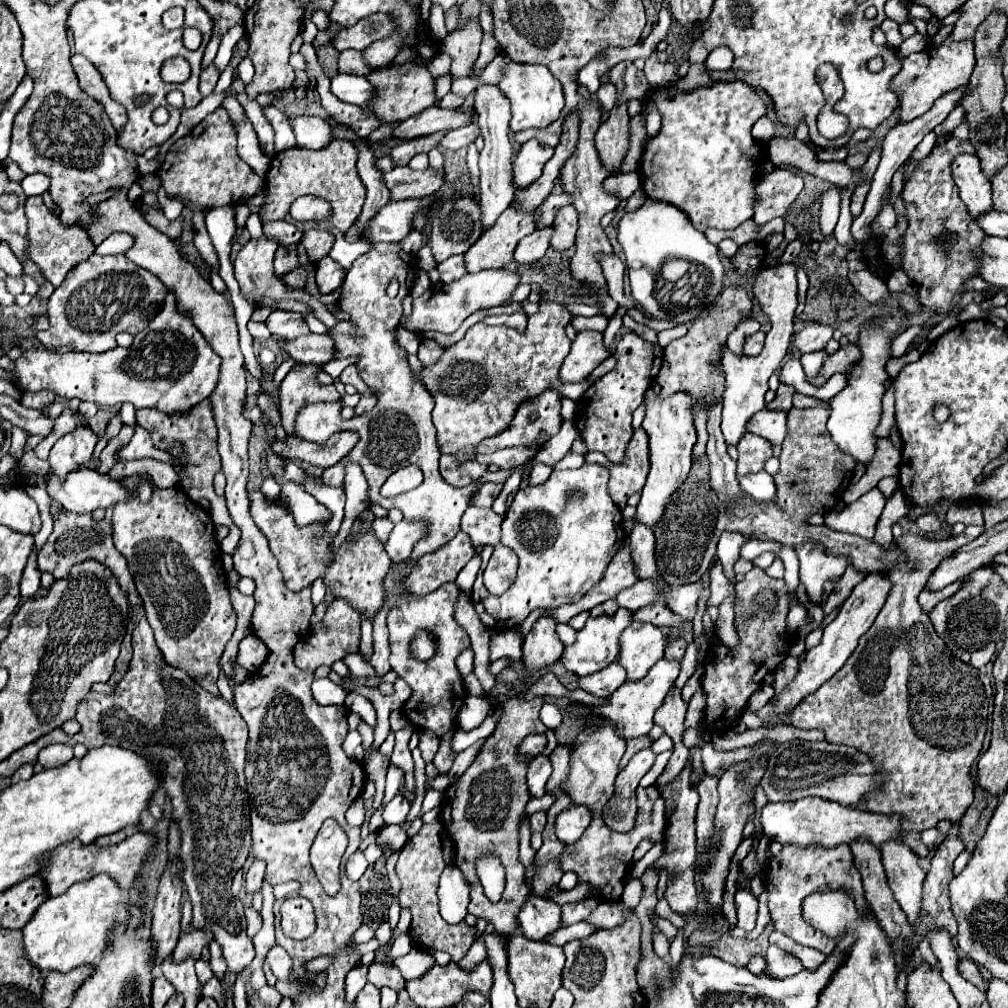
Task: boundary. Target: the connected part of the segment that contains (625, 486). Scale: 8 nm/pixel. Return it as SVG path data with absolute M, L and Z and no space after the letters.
M636 429L632 441L626 449L626 461L620 465L612 465L606 461L602 453L590 451L586 457L586 463L598 463L608 465L610 469L610 481L608 482L608 494L619 508L623 509L629 496L642 491L648 469L650 469L650 453L648 453L648 433L644 429Z

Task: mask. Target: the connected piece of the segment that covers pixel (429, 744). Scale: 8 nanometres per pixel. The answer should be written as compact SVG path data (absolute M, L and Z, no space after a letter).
M418 731L418 737L420 737L420 751L422 751L422 759L424 763L432 763L436 751L438 751L438 737L432 737L432 733L420 733Z

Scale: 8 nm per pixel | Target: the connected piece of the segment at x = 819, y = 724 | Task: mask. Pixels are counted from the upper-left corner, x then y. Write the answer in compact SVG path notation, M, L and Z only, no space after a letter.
M970 525L964 529L962 535L948 539L926 539L916 533L904 533L896 545L906 551L912 565L890 571L894 587L874 625L868 629L868 633L860 637L858 647L848 657L844 667L824 685L820 685L816 693L804 697L792 713L794 727L818 729L832 743L856 747L862 753L868 753L876 761L876 765L880 765L880 769L888 773L884 789L868 797L868 811L900 815L902 829L908 834L904 843L920 858L929 854L928 847L920 840L921 832L925 828L936 827L941 820L957 822L974 799L974 781L970 779L970 767L982 749L988 709L994 705L994 687L986 673L982 673L980 679L978 669L972 669L970 665L952 657L944 641L940 641L940 637L936 635L928 615L920 609L918 593L924 589L928 575L940 565L942 559L946 559L966 543L974 541L984 529L984 526Z

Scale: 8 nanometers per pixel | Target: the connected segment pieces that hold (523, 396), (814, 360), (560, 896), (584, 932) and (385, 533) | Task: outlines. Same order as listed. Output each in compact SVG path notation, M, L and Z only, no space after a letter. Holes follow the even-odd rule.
M550 303L540 305L540 311L528 317L526 333L516 333L514 329L504 329L500 325L488 327L476 323L466 331L464 339L444 351L436 365L424 367L418 377L436 401L436 413L432 413L432 419L442 453L476 455L476 445L482 439L508 429L518 403L536 397L548 385L556 387L562 397L574 401L584 395L590 387L588 381L580 385L560 385L558 381L560 365L572 343L564 331L570 319L572 315L562 305Z
M816 351L816 353L806 353L806 355L802 355L800 361L802 361L802 367L804 367L804 375L806 375L806 377L816 377L816 375L820 373L826 357L828 357L826 351Z
M580 883L574 889L566 891L565 893L558 893L551 895L552 900L559 905L565 903L576 902L584 899L589 893L589 886L587 883ZM555 898L555 899L554 899ZM557 899L557 901L556 901Z
M580 921L580 923L576 923L576 925L568 925L568 927L560 929L560 933L554 933L554 935L552 935L552 941L548 941L548 943L564 945L564 943L568 943L568 941L572 941L572 939L584 939L584 937L590 937L590 935L594 935L594 933L598 933L598 931L600 931L600 929L594 927L592 923Z
M384 517L384 519L376 519L374 521L374 525L372 525L372 533L376 535L376 539L378 541L382 541L382 543L386 543L388 541L388 537L390 537L390 533L392 533L392 523Z

